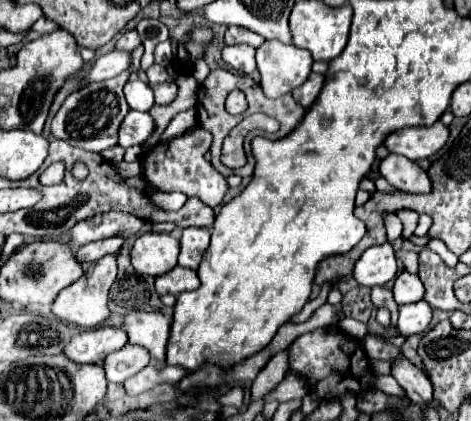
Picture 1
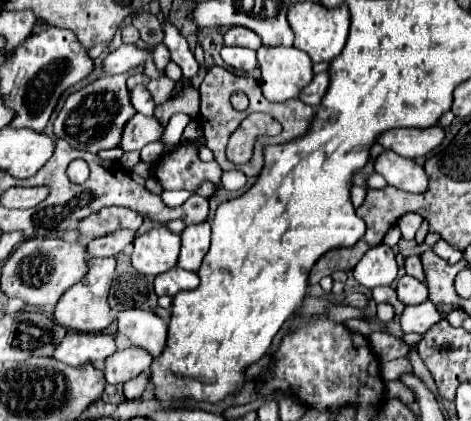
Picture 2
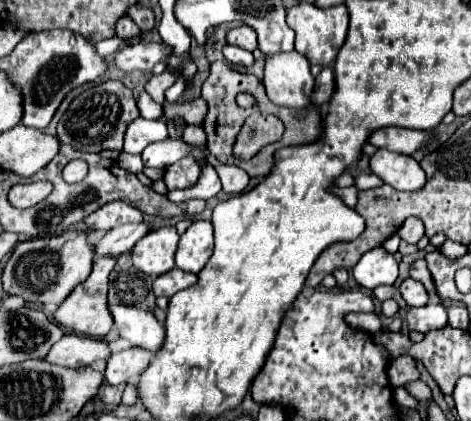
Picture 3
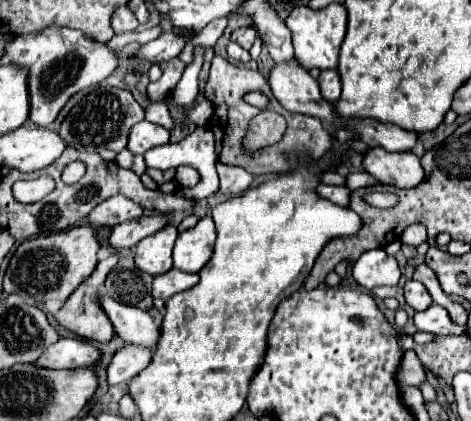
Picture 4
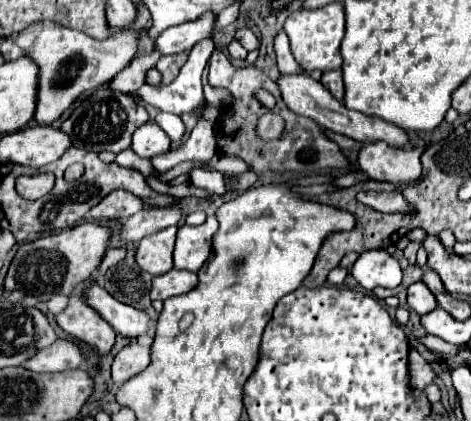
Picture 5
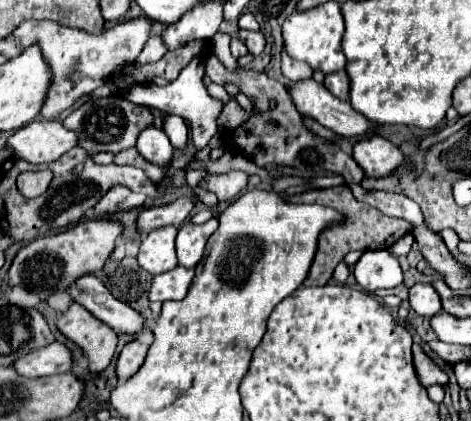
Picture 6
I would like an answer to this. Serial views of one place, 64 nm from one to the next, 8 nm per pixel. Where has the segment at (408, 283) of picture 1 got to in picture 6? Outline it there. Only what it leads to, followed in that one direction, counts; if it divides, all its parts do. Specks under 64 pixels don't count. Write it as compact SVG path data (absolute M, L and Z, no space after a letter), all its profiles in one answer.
M414 284L410 288L410 306L424 318L432 318L442 312L442 300L432 284Z

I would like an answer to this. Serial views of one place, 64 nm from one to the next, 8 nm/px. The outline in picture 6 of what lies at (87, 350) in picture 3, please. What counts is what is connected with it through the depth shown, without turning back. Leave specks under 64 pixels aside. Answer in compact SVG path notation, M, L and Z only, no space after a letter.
M52 342L44 348L28 352L26 356L20 356L20 360L12 364L12 368L24 378L66 374L72 368L72 354L64 344Z

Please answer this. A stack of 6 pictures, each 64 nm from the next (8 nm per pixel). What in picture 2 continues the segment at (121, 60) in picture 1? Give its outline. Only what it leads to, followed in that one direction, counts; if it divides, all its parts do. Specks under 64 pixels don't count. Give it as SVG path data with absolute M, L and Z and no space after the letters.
M122 44L118 50L110 52L104 60L104 74L114 76L114 74L124 74L130 72L138 66L144 66L144 74L148 78L158 78L160 72L156 70L152 62L152 50L138 48L136 44Z

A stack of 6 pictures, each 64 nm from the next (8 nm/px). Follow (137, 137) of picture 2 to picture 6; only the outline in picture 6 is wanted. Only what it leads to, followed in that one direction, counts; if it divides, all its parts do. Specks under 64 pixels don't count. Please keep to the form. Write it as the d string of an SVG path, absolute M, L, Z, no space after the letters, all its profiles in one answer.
M150 126L140 134L136 148L148 162L152 162L156 166L170 166L170 162L172 162L174 148L172 148L168 136L156 126Z

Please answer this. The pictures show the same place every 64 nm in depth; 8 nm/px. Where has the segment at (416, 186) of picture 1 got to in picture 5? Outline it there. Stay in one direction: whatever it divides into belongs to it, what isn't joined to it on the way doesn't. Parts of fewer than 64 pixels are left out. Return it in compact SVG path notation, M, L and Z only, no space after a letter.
M368 142L358 152L358 166L372 180L410 184L416 182L422 174L420 156L425 149L418 147L404 150L384 142Z

